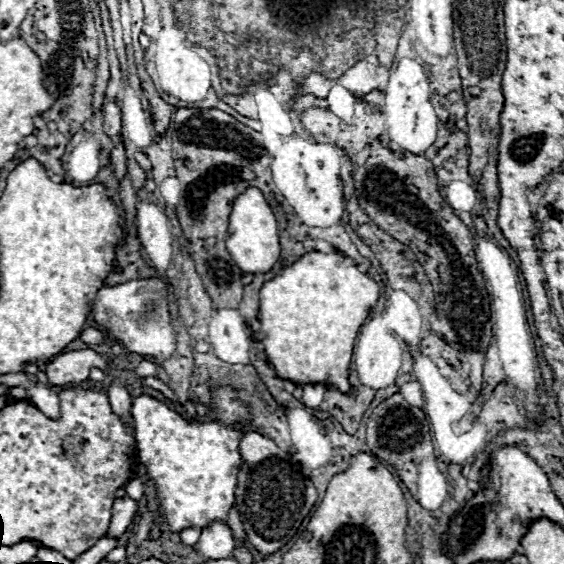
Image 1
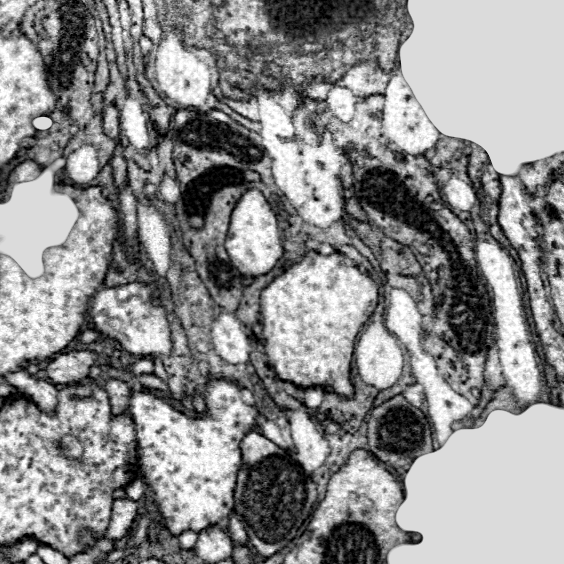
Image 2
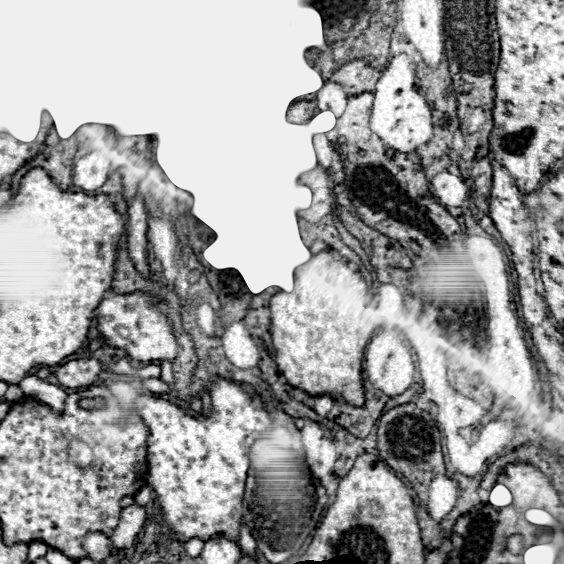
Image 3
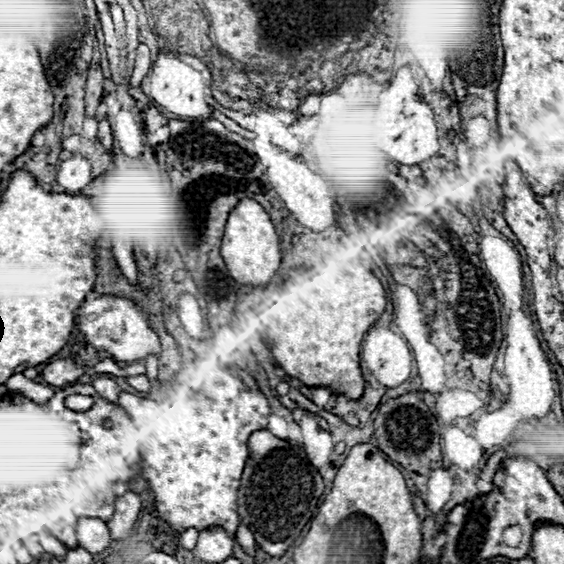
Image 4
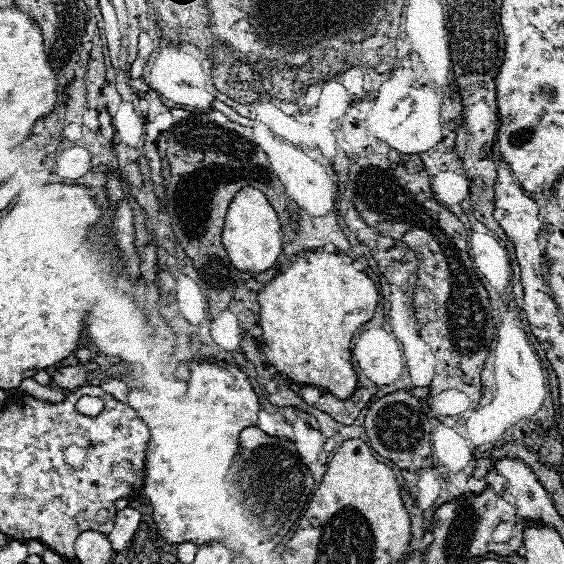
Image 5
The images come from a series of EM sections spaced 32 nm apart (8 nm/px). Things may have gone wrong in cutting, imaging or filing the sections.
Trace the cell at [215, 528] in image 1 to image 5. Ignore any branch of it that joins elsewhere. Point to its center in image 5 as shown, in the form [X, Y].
[213, 561]

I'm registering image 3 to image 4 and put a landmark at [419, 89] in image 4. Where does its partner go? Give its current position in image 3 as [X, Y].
[416, 78]

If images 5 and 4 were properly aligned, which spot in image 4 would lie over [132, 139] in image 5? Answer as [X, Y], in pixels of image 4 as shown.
[131, 152]

